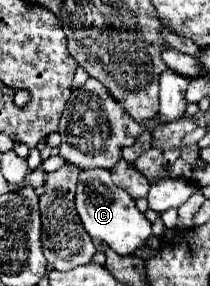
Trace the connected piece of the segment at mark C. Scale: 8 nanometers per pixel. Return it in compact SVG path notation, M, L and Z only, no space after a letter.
M85 169L79 173L75 209L83 221L83 227L95 241L107 243L119 255L131 255L135 249L145 245L145 239L151 237L151 223L135 207L135 201L111 181L107 169Z

